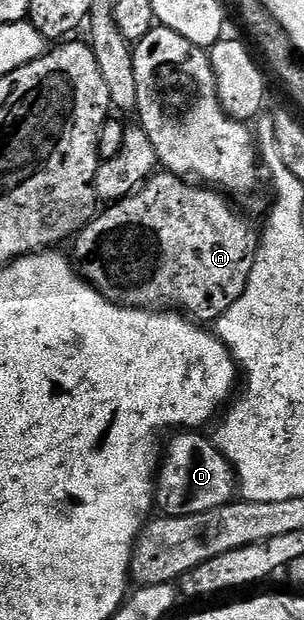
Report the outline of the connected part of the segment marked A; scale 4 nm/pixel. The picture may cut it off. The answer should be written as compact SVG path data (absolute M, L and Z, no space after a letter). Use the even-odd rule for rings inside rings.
M155 172L134 193L128 195L124 200L107 205L103 209L106 210L103 214L101 211L97 216L91 218L89 224L73 239L74 254L72 253L72 258L76 263L76 269L94 289L100 291L110 302L117 303L118 306L177 307L181 313L197 320L199 323L217 323L218 317L224 312L228 312L228 308L232 308L232 304L236 304L236 300L240 300L240 292L244 292L244 288L248 284L248 276L252 272L254 253L258 250L258 239L260 237L259 231L250 227L249 220L241 218L226 203L226 198L227 195L217 189L207 188L202 184L191 184L187 179L179 178L178 175L169 172Z

